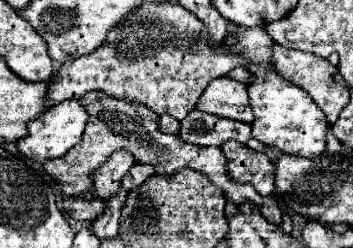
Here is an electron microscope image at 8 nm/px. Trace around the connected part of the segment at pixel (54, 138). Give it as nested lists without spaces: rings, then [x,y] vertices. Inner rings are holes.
[[[77,99],[71,101],[63,101],[59,105],[53,105],[51,109],[47,109],[41,117],[37,117],[35,121],[27,123],[27,137],[23,137],[17,147],[19,151],[29,157],[35,163],[47,161],[47,159],[55,159],[55,157],[63,157],[67,153],[67,149],[71,149],[83,135],[83,129],[87,125],[87,111],[83,109],[83,105]]]

